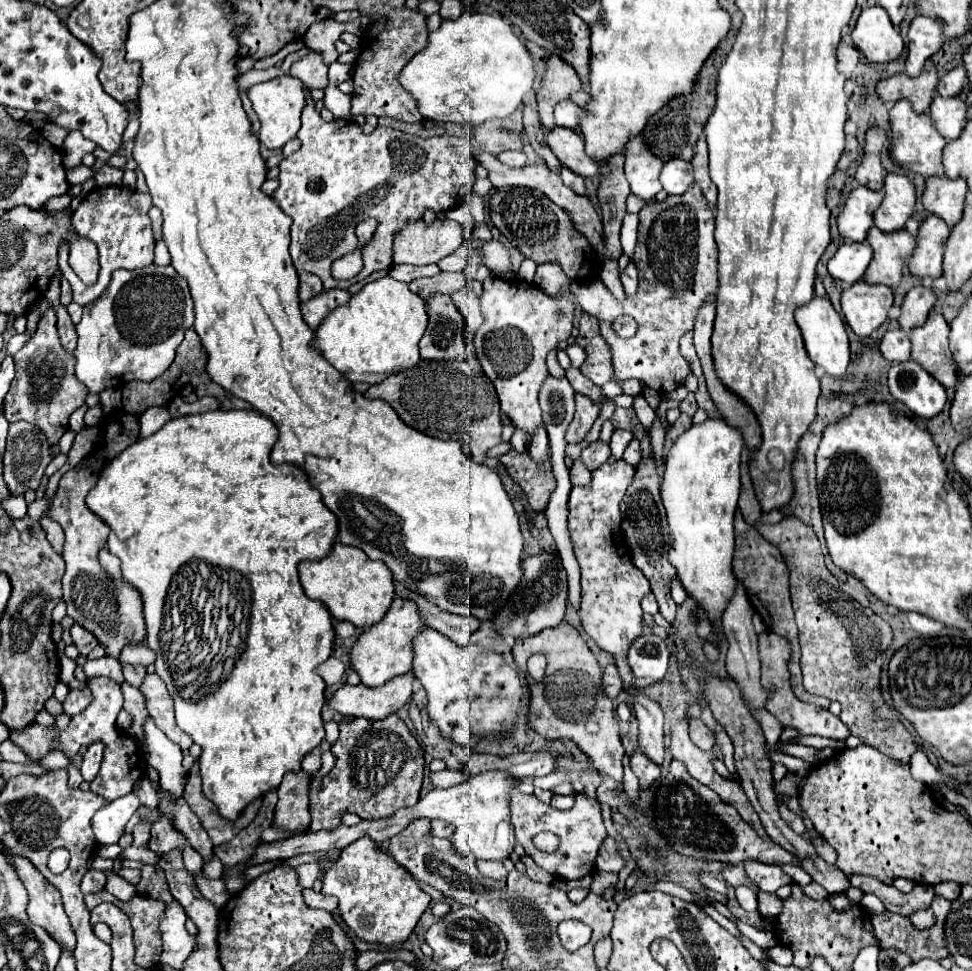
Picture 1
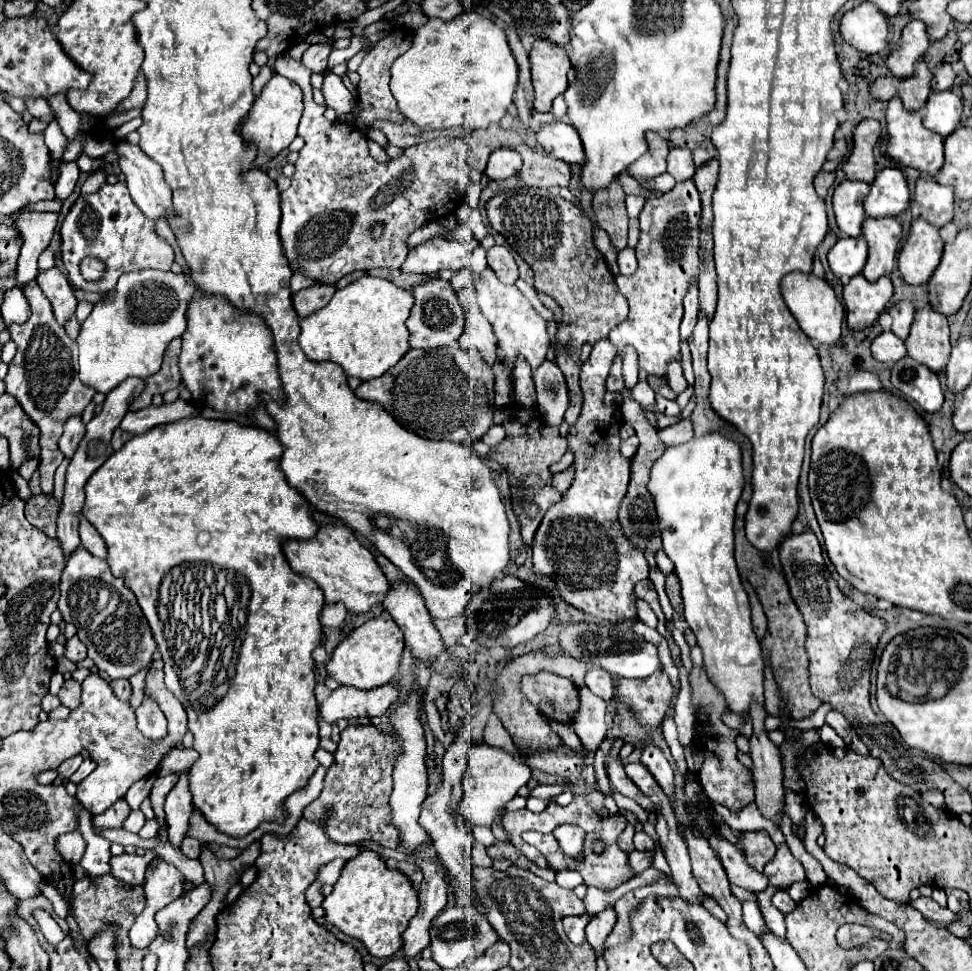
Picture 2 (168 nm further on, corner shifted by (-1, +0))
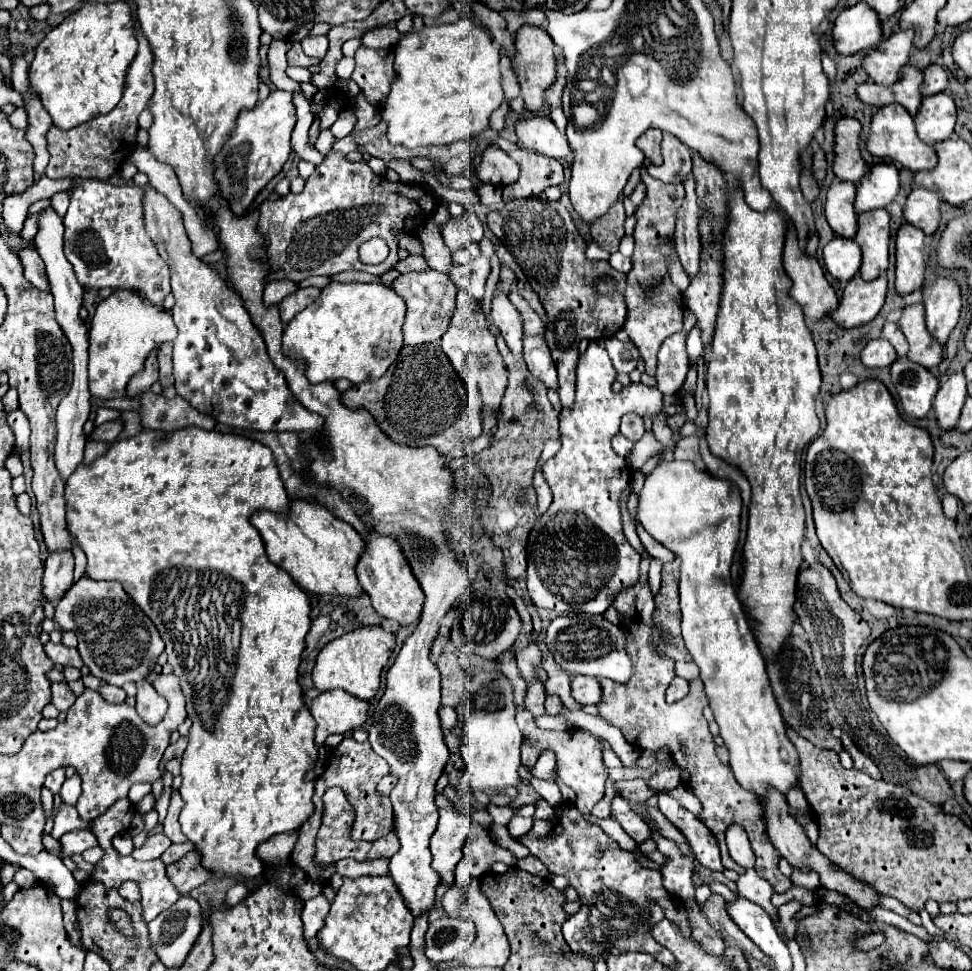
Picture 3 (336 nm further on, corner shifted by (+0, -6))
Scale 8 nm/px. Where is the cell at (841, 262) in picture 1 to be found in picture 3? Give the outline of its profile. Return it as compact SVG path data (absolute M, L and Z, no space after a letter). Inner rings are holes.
M833 237L823 247L823 263L835 279L849 281L855 273L859 273L861 249L853 239Z

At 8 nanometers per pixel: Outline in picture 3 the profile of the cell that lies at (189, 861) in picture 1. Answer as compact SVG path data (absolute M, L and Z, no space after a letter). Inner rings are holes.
M185 841L185 843L177 843L177 845L171 845L171 847L161 855L161 861L163 861L165 865L171 865L171 863L179 861L183 855L187 855L191 849L193 849L193 847L191 847L189 841Z

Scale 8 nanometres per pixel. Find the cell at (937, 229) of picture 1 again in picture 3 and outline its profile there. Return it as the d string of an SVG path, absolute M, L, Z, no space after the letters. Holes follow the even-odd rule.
M903 223L895 237L895 291L907 295L915 289L921 289L925 277L925 233L909 223Z

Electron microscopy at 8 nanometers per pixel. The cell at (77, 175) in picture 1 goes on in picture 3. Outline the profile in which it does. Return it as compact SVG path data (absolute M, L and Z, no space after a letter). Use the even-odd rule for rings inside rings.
M31 215L31 217L25 221L23 231L19 233L19 239L21 239L21 241L29 241L29 239L35 237L35 233L37 233L37 215Z

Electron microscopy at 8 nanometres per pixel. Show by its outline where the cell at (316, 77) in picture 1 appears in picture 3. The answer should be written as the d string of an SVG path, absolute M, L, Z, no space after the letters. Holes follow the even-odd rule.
M321 35L321 37L305 37L305 39L301 41L301 45L303 45L303 51L305 51L309 57L323 59L325 53L327 53L329 41L327 41L325 35Z

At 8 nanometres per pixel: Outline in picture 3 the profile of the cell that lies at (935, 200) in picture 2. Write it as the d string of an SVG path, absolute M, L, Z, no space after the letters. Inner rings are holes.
M917 187L905 201L903 217L907 223L919 227L925 235L933 235L939 227L939 205L941 197L935 191Z

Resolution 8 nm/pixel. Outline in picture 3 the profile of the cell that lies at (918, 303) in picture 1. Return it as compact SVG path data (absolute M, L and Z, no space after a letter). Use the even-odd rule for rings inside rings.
M885 323L885 327L883 327L883 337L895 347L897 357L905 357L905 355L907 355L907 341L905 341L901 329L897 327L897 323Z

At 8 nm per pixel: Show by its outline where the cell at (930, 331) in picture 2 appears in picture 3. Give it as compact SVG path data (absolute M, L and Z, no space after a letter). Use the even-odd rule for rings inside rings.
M921 303L905 305L901 311L901 317L897 321L899 329L903 331L909 353L907 357L913 363L919 363L927 369L935 369L941 363L941 345L931 337L931 333L925 327L925 309Z

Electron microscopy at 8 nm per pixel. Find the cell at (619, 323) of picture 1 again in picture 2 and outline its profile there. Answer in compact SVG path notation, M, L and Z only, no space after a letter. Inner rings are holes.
M540 187L508 189L494 195L486 203L486 211L490 225L532 267L534 289L556 299L564 311L560 331L556 333L556 363L568 383L570 407L566 411L566 423L572 427L582 409L582 389L578 379L580 349L584 343L594 345L596 341L608 337L612 329L624 323L628 317L628 303L616 291L614 277L602 253L594 245L590 219L580 207L562 199L556 191Z

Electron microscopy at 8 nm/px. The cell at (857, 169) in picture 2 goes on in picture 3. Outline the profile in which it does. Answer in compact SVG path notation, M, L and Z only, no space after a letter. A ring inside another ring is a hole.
M843 117L835 125L835 159L833 159L833 173L839 181L859 183L861 177L867 173L867 165L859 153L859 139L861 123L851 117Z

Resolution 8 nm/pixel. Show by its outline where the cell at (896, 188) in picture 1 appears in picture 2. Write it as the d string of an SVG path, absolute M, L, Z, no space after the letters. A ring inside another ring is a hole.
M882 169L874 183L870 195L864 199L864 211L868 217L898 217L908 209L910 191L900 169Z

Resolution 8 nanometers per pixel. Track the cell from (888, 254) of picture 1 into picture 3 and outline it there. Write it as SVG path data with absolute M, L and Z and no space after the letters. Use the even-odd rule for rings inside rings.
M885 209L861 213L853 239L863 251L861 277L871 281L885 275L889 265L889 213Z

